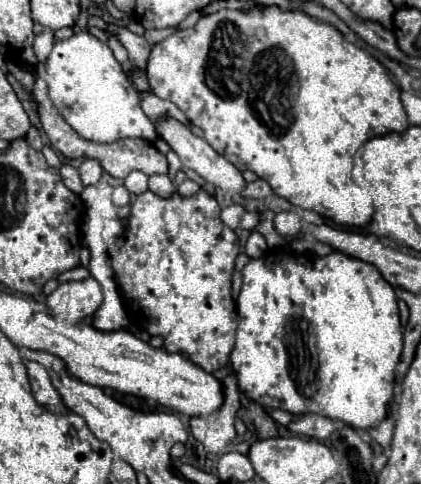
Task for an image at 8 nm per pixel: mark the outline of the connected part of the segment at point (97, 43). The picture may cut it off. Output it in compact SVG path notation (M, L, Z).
M77 32L67 40L55 42L47 62L49 98L61 116L83 136L95 142L115 142L121 138L157 140L155 124L139 106L137 88L129 80L123 66L115 60L111 48L89 32Z

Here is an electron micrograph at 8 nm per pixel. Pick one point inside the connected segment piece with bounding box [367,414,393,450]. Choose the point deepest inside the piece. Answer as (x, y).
(383, 433)

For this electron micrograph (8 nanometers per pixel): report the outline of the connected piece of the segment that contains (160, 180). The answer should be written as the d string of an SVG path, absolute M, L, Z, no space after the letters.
M153 174L153 176L149 176L149 190L159 196L171 196L171 192L175 192L175 186L169 176Z

